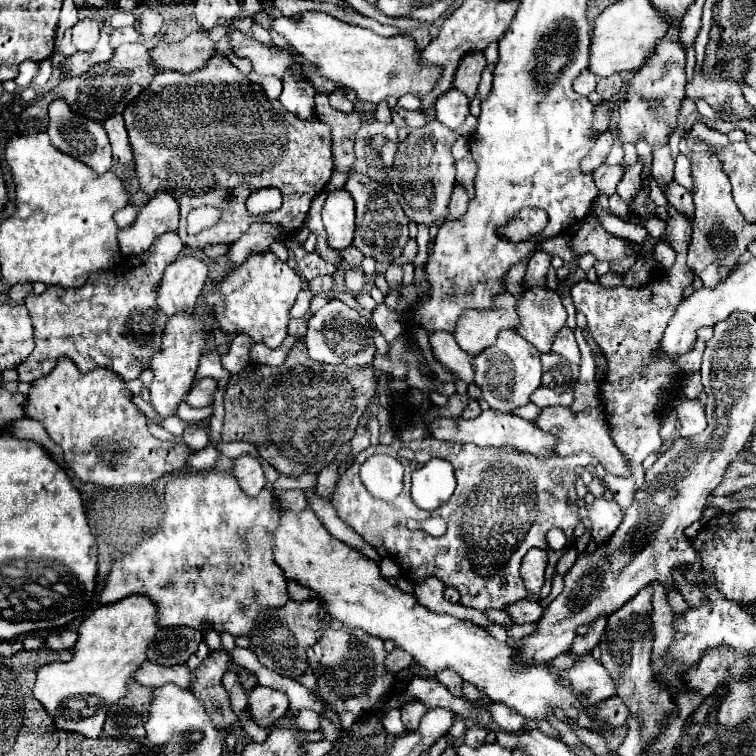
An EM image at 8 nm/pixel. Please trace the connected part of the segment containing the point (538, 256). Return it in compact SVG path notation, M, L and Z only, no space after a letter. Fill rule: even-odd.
M537 250L529 262L527 262L527 274L525 274L525 286L533 288L533 286L545 286L545 276L547 270L551 268L551 254Z

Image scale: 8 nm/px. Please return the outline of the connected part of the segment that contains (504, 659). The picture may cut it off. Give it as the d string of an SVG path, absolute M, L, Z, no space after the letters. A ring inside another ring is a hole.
M309 506L299 514L281 510L281 524L273 532L273 558L287 578L315 590L327 606L327 612L343 626L361 628L371 636L393 640L429 672L437 674L441 668L455 670L465 682L475 684L491 702L503 702L531 720L547 720L549 710L559 714L563 708L581 706L591 718L595 732L601 736L613 732L613 726L595 716L597 706L585 704L585 696L573 692L569 680L565 680L561 670L555 670L551 662L525 662L519 658L517 648L497 642L481 626L429 612L413 594L405 594L385 580L379 574L377 562L331 536Z

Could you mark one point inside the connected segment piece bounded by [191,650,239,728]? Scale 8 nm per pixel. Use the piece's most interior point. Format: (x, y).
(207, 678)

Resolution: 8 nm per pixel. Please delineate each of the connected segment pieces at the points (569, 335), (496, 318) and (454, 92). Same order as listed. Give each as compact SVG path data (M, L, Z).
M561 328L557 334L555 334L555 342L553 342L553 348L551 352L555 354L561 354L565 356L569 362L573 364L579 364L581 362L581 354L579 354L579 348L577 348L577 342L575 342L575 334L571 328Z
M505 292L503 296L497 298L495 308L489 312L487 310L463 312L455 328L455 340L467 354L477 356L485 348L493 346L501 330L505 328L517 330L517 324L521 324L521 318L517 316L517 298Z
M451 88L449 92L445 92L445 96L437 98L437 104L433 108L437 108L435 110L437 120L447 128L455 130L465 122L469 114L469 98L461 90Z

